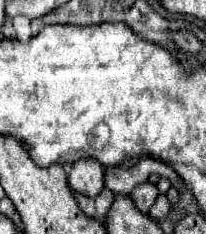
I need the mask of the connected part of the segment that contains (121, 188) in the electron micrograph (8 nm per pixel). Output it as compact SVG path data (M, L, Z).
M143 158L139 160L137 166L133 168L105 168L107 170L107 188L115 194L129 194L135 186L139 186L141 182L145 182L149 178L149 174L159 174L163 178L169 178L171 184L181 192L183 188L183 180L173 172L173 168L169 168L167 164L153 160L153 158Z

